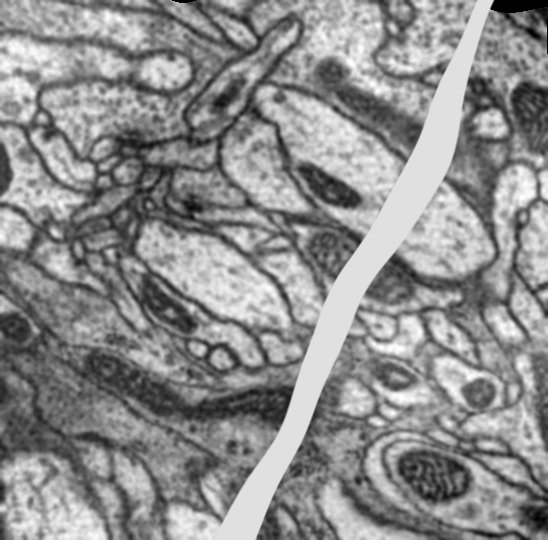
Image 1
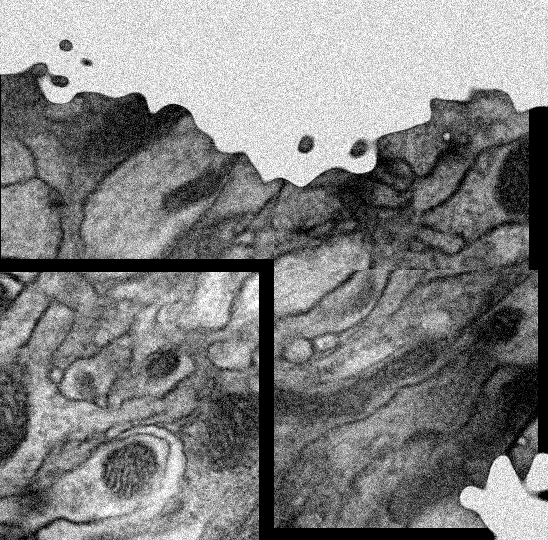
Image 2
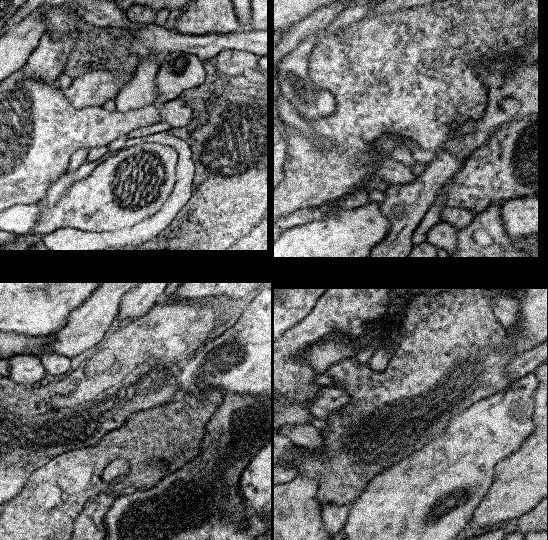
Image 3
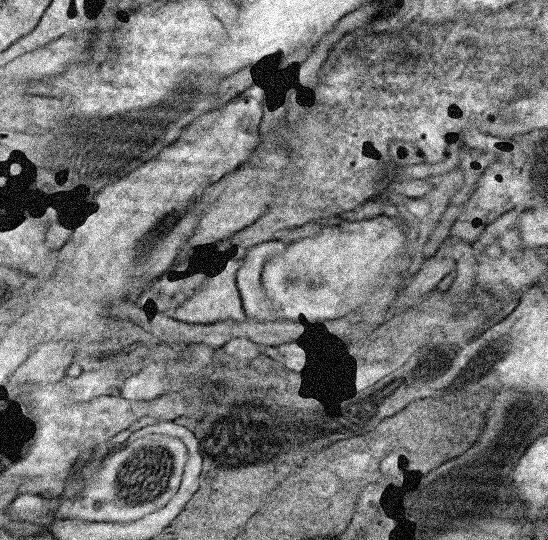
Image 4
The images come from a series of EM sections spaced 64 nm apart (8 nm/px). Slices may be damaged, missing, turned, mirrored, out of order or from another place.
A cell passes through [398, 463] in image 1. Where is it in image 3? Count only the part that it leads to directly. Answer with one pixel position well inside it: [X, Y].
[90, 206]

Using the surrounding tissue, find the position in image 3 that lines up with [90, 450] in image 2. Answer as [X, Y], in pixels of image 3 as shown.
[98, 158]

